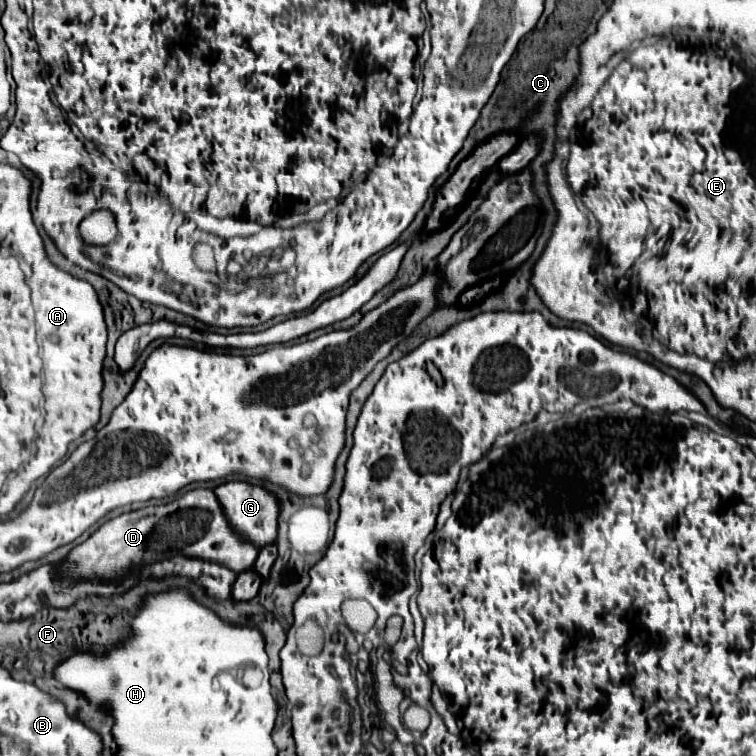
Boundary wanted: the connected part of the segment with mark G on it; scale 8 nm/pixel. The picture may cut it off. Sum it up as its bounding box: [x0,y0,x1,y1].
[214,481,280,547]

